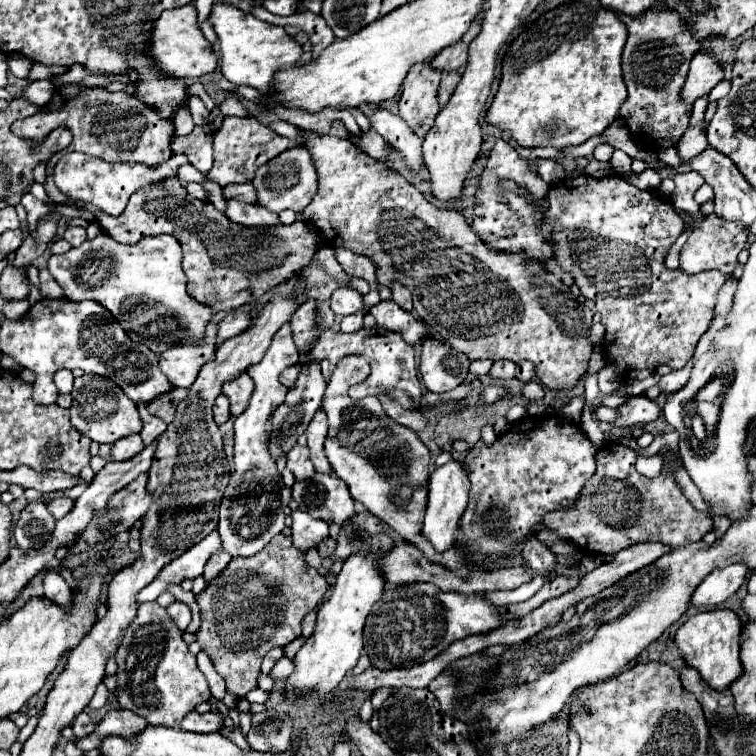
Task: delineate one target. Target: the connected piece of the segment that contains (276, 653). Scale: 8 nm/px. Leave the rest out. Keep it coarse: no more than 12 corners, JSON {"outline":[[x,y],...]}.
{"outline":[[283,648],[271,650],[263,658],[263,674],[269,674],[283,656]]}

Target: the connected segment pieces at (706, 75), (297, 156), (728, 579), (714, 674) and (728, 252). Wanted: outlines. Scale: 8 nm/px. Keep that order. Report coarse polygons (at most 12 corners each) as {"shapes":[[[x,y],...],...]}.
{"shapes":[[[699,52],[681,96],[695,102],[723,80],[723,60]],[[285,150],[257,170],[257,202],[303,212],[317,192],[311,154]],[[745,562],[713,570],[695,590],[693,606],[717,606],[739,590]],[[733,610],[691,616],[675,634],[687,666],[713,690],[743,672]],[[715,214],[693,230],[681,270],[733,274],[750,227]]]}

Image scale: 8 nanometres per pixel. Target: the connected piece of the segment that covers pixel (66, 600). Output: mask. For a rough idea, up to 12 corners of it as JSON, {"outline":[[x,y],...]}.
{"outline":[[55,570],[43,578],[45,598],[65,612],[73,606],[71,588]]}

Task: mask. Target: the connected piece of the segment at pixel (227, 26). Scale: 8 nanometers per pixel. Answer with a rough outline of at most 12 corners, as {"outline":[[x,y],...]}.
{"outline":[[213,6],[221,74],[269,94],[303,54],[283,28]]}

